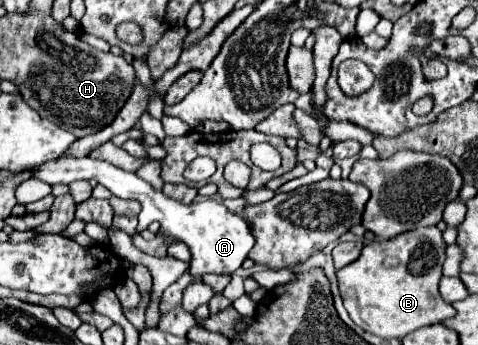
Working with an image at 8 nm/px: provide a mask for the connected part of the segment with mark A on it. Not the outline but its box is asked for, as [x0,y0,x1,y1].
[33,157,253,277]

